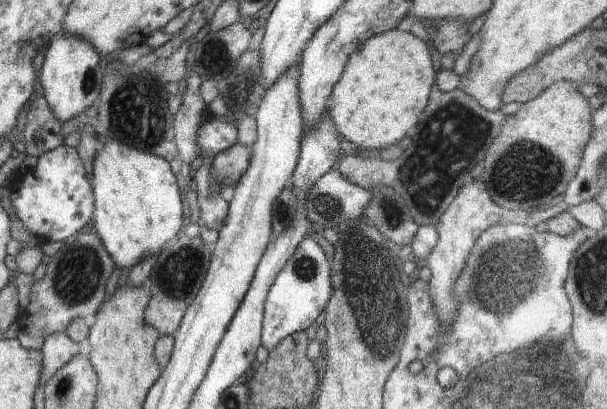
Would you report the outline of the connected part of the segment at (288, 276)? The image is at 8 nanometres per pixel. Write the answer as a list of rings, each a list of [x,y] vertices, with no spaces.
[[[304,237],[290,255],[284,268],[278,272],[268,291],[261,328],[261,344],[268,350],[276,348],[284,338],[305,331],[326,310],[332,298],[330,261],[324,250],[311,237]]]

